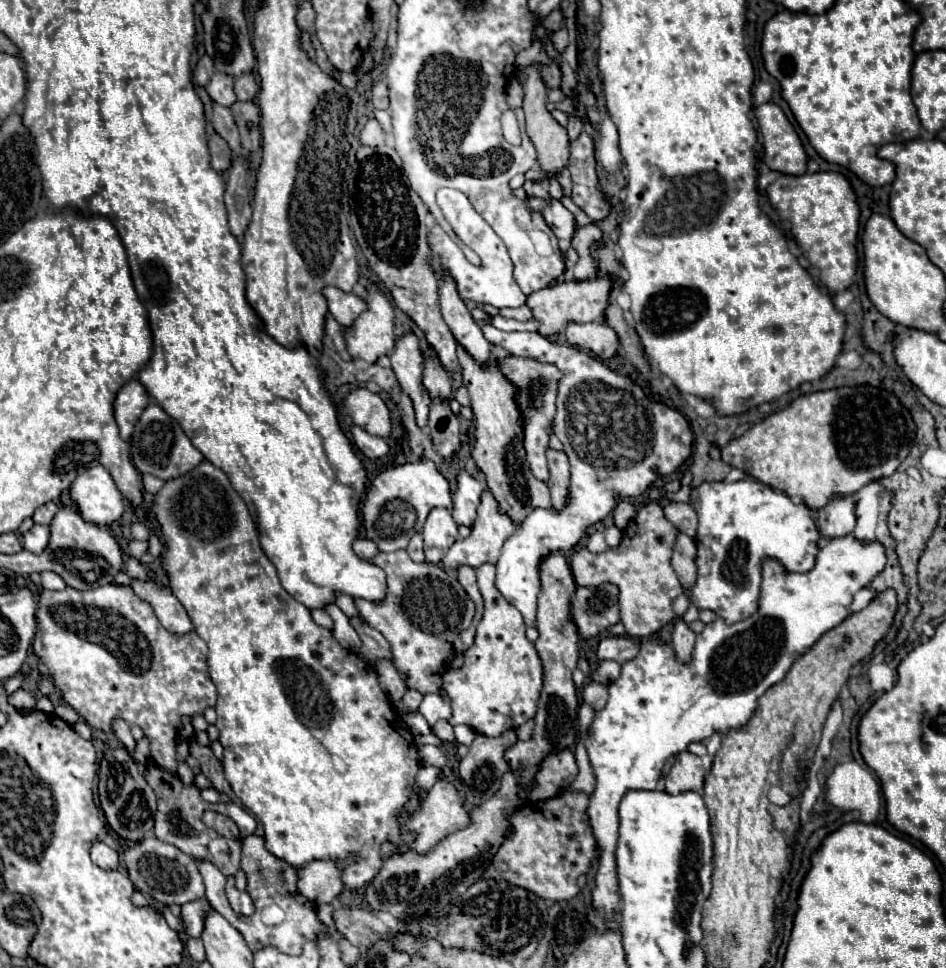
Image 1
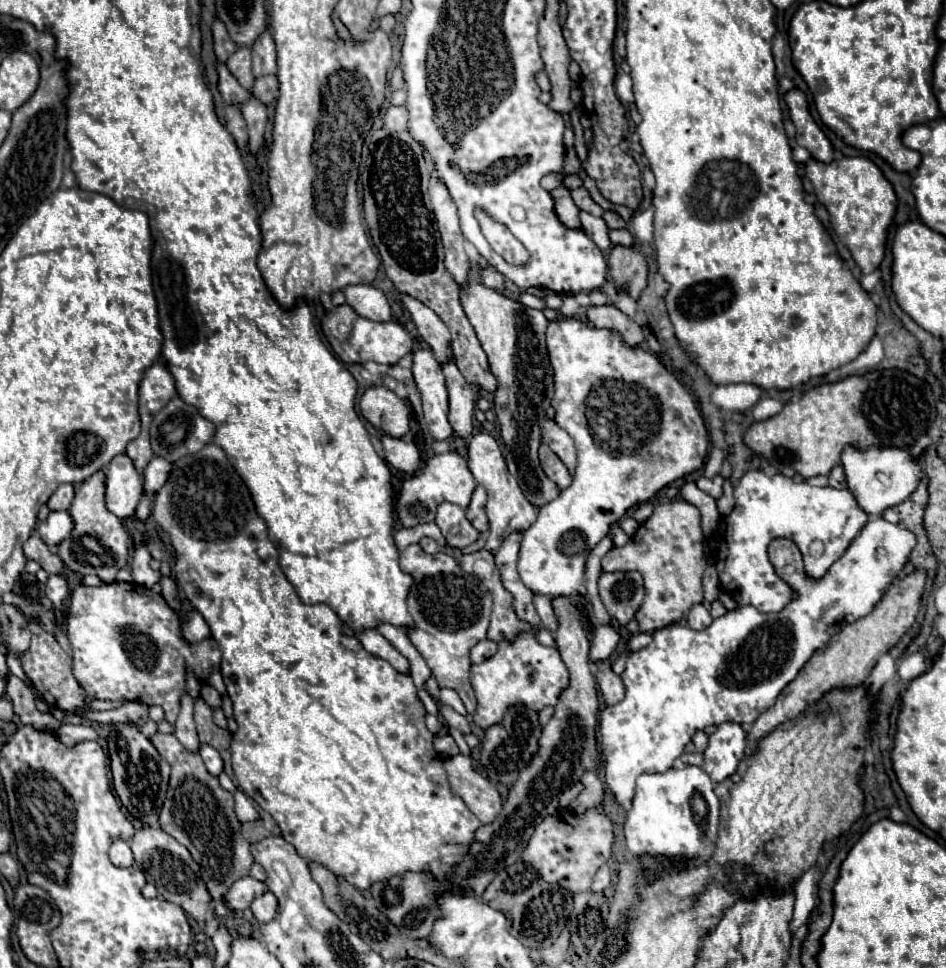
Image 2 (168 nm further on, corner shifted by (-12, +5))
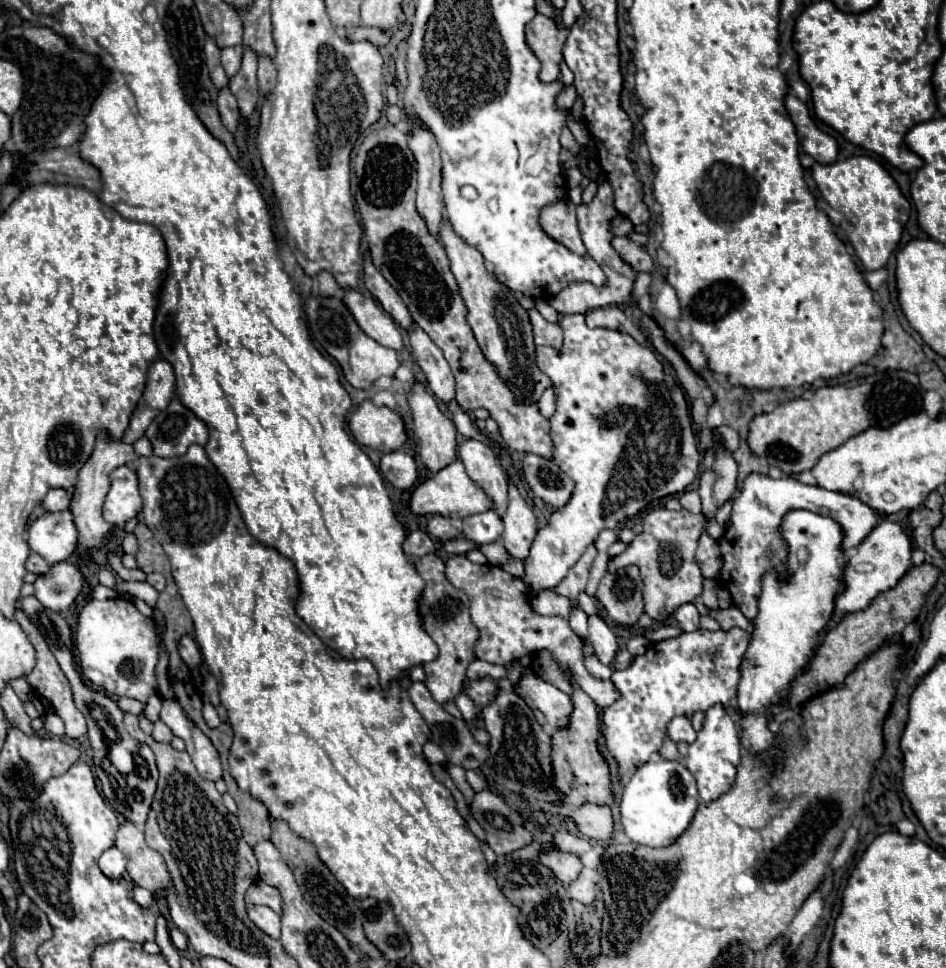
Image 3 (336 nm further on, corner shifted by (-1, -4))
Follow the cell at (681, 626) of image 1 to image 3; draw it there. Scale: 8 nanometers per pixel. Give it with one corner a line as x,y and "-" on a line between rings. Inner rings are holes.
693,602
685,604
685,606
679,606
675,610
675,620
679,622
679,626
683,628
683,632
693,632
699,628
699,612
695,608

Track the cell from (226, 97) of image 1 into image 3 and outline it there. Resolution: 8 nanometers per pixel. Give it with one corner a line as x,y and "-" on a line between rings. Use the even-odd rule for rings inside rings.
229,46
229,48
221,50
221,64
229,78
233,78
233,74
237,74
237,70
241,66
241,56
243,56
241,46

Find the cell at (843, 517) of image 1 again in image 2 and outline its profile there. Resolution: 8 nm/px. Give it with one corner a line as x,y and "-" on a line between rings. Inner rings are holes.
846,447
842,453
842,467
850,493
856,497
860,509
870,517
880,517
886,507
902,503
918,485
916,459
910,459
906,449
870,447
866,451
858,451
854,447

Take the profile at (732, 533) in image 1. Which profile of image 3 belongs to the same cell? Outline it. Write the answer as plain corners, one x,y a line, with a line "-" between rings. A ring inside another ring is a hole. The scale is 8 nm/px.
749,474
743,490
733,498
731,526
727,528
725,536
719,540
721,556
723,556
723,570
721,570
719,582
731,592
733,604
749,620
753,620
757,614
757,600
761,594
763,572
765,570
785,570
787,548
781,538
781,520
783,520
785,512
789,512
793,508
811,510
815,514
823,514
823,516
837,520
845,534
845,540
843,540
845,552
849,552
851,548
857,548
881,520
881,514
877,510
869,508
865,502
861,502
855,496
841,494
841,492
829,492
819,486
807,486
795,478
775,480
765,474

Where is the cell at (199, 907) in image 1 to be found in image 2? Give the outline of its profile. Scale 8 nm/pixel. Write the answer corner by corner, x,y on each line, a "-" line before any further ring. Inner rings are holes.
242,877
240,881
236,881
228,893
224,893
224,903
228,905
230,911
238,913
244,911
246,907
250,907
250,901
258,895
262,895
266,891
262,881
256,881
252,877

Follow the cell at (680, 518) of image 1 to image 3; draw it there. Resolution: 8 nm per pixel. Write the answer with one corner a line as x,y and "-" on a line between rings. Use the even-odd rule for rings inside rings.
695,490
683,492
683,494
679,496
679,500
681,500
681,504
683,504
685,510
689,510
689,512
693,512
693,514
701,514
701,498
699,498
699,494
697,494

